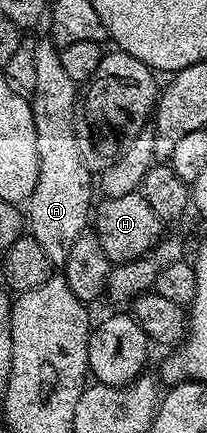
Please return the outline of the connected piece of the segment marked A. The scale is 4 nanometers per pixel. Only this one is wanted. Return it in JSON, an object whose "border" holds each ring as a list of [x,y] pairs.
{"border":[[[51,40],[37,41],[34,48],[35,87],[31,96],[34,128],[38,136],[36,149],[36,187],[26,203],[26,230],[46,252],[53,267],[63,267],[78,232],[89,225],[94,210],[94,174],[86,168],[74,132],[74,115],[78,84],[62,68],[61,51]]]}

